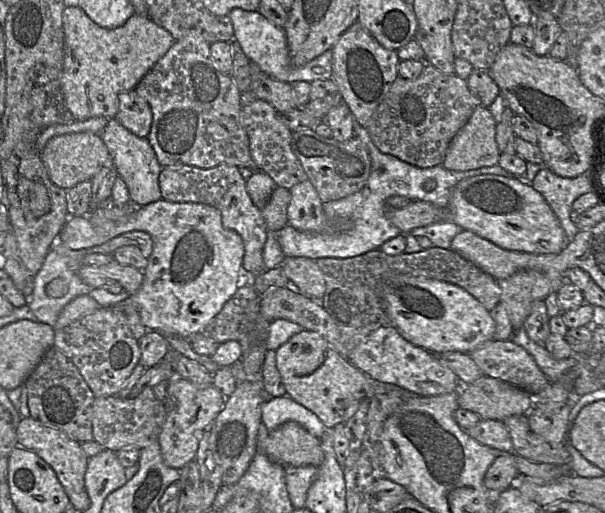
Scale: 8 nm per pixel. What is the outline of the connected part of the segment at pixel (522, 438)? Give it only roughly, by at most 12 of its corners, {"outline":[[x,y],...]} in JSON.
{"outline":[[527,414],[502,421],[513,451],[529,461],[567,465],[565,445],[532,432]]}

